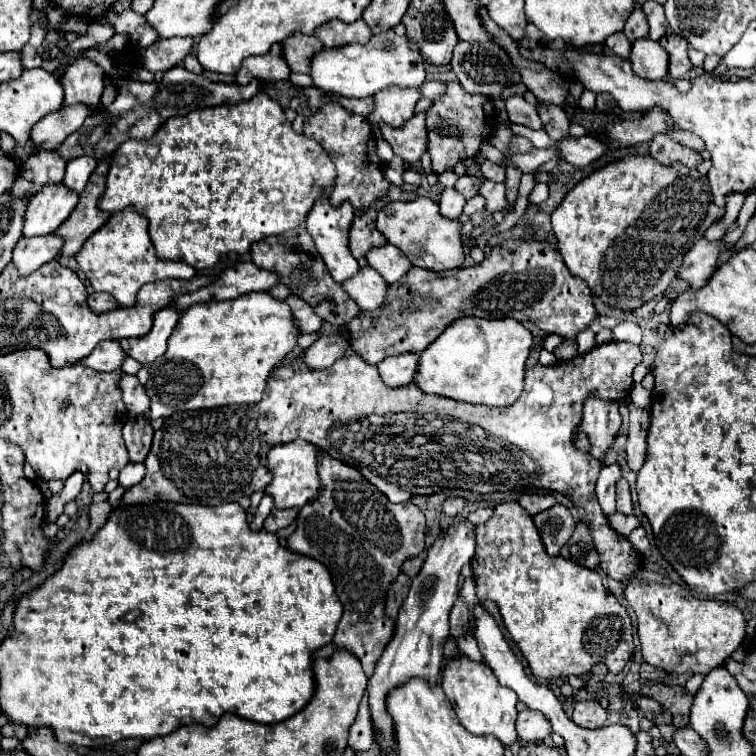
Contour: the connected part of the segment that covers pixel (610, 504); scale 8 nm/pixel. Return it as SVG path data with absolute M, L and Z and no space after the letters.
M617 464L611 466L603 466L599 480L597 480L597 500L599 506L603 508L603 512L609 516L611 512L615 512L615 482L621 476L621 468Z

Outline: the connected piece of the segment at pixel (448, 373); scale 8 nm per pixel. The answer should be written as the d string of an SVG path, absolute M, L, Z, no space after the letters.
M459 318L431 346L427 346L423 354L419 354L415 386L423 392L459 402L507 406L515 402L523 390L525 360L531 344L531 332L513 318Z

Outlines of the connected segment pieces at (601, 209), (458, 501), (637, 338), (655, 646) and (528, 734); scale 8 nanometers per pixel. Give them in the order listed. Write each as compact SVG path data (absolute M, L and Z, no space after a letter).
M627 156L581 180L551 214L551 224L559 252L571 274L585 280L591 292L607 306L631 312L669 288L685 252L723 214L725 208L715 206L707 176L699 174L699 170L687 170L683 164L663 166L651 156Z
M453 496L453 498L445 498L445 502L443 502L443 512L447 514L447 516L459 516L461 514L461 510L463 510L463 506L465 506L465 500L463 498L459 498L459 496Z
M621 321L612 329L612 340L626 341L640 345L642 333L640 328L631 321Z
M635 576L625 588L625 600L637 616L643 660L669 674L691 672L705 676L711 670L721 668L745 638L747 622L739 608L717 600L701 600L679 584L643 582Z
M519 712L515 728L517 728L519 742L539 742L539 740L545 740L547 736L551 736L551 726L541 712L537 712L537 714Z

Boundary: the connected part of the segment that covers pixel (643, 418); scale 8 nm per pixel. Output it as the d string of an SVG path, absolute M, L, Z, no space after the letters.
M627 404L629 408L629 438L625 448L625 462L627 466L637 474L645 462L647 454L647 432L649 432L649 408L641 410L633 404Z

